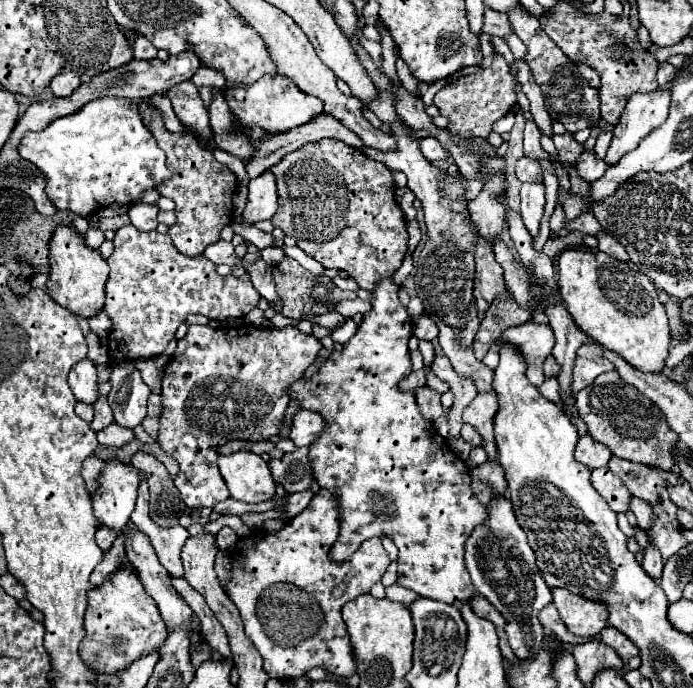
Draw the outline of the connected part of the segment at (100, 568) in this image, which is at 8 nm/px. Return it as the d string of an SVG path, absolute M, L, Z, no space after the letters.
M119 535L119 537L115 539L115 547L103 557L103 561L101 561L101 563L97 565L97 569L91 573L91 577L89 577L91 583L93 583L93 585L101 585L103 579L117 569L117 559L123 561L123 563L127 563L125 553L123 553L123 535Z

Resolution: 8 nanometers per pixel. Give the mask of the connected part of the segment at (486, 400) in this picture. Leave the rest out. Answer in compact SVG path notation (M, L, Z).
M477 395L467 409L463 411L463 421L471 423L479 435L483 437L483 449L487 451L489 461L497 457L497 445L495 445L495 435L493 435L493 419L499 411L499 403L497 403L497 395Z

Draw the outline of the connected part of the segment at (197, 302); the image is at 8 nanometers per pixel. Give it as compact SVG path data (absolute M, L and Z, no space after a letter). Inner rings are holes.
M125 225L115 233L115 249L109 263L109 279L105 285L105 305L103 311L111 319L109 331L109 363L119 361L135 361L149 359L151 355L161 355L169 341L175 337L177 327L187 319L189 313L203 313L209 319L227 319L227 317L245 317L251 309L257 307L259 293L255 291L251 277L245 273L241 277L221 277L215 271L215 263L201 257L189 257L175 249L169 235L161 235L157 231L141 233L133 225Z

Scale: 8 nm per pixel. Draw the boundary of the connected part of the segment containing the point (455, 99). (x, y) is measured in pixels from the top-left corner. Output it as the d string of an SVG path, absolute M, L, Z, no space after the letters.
M495 53L493 65L485 71L479 71L475 75L465 75L457 83L443 87L435 93L433 103L439 107L441 115L449 117L449 131L461 133L461 135L477 135L487 137L491 131L491 125L507 115L511 107L517 103L517 91L515 91L515 77L511 75L509 63L501 53Z

